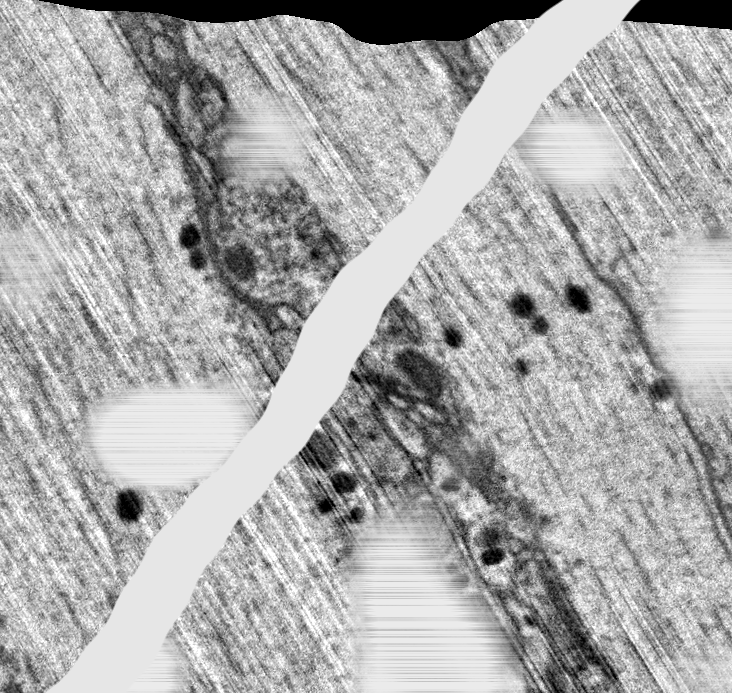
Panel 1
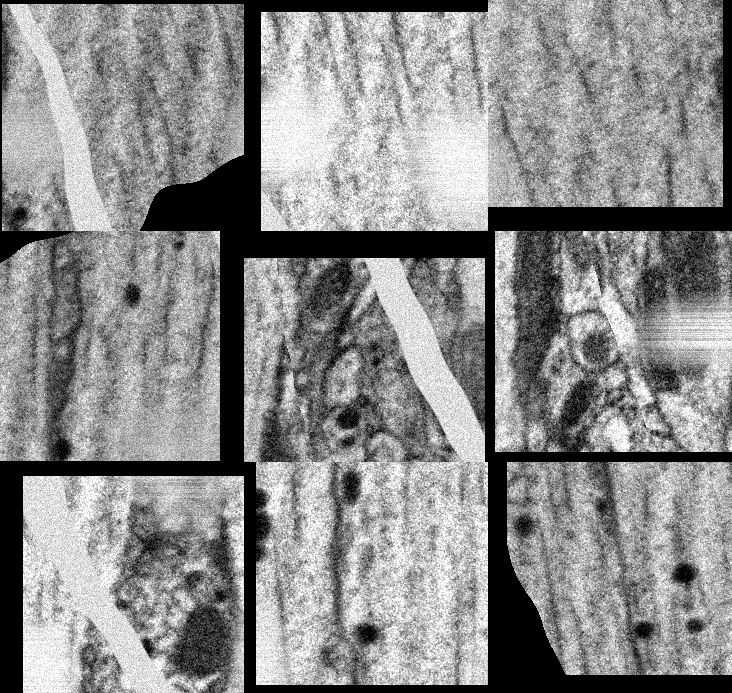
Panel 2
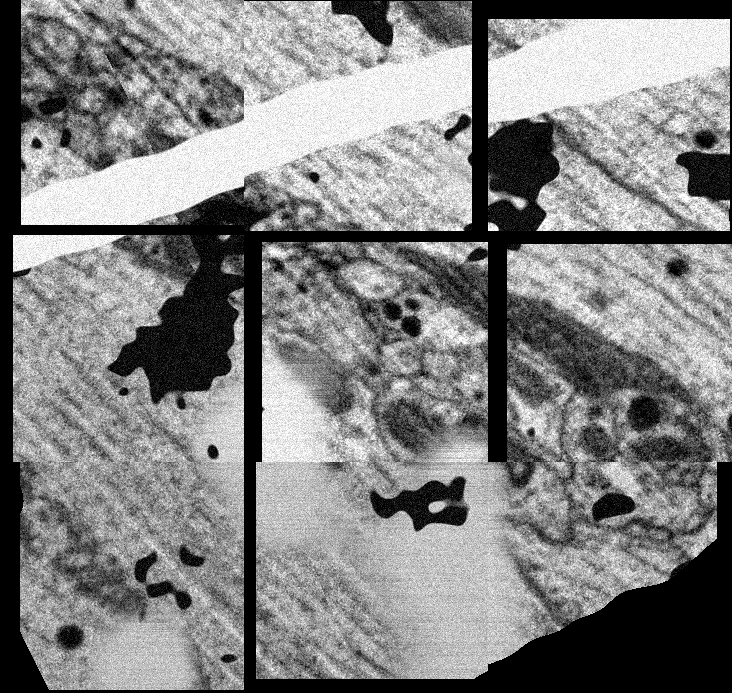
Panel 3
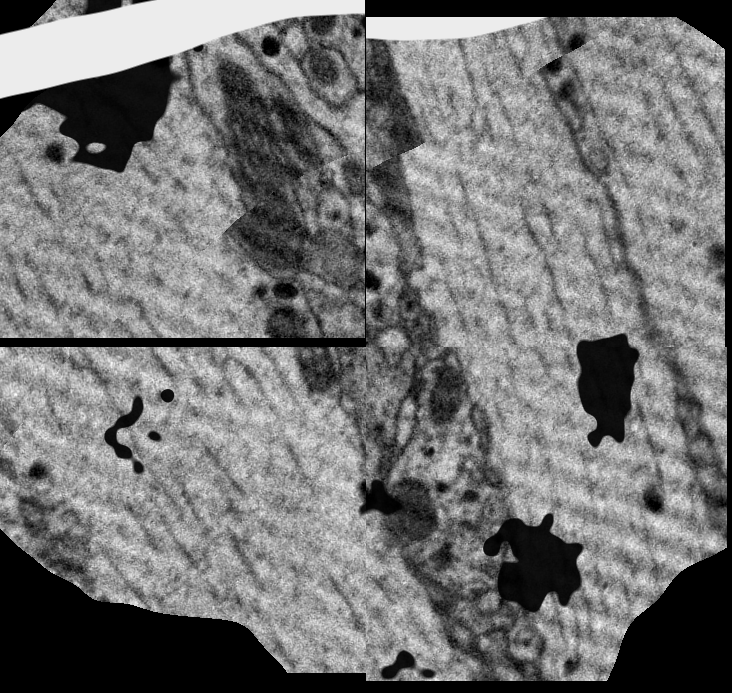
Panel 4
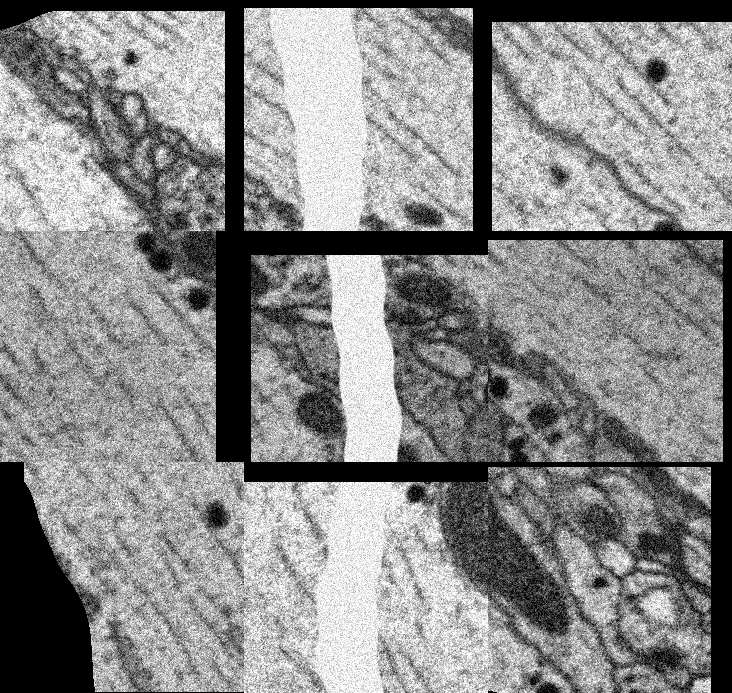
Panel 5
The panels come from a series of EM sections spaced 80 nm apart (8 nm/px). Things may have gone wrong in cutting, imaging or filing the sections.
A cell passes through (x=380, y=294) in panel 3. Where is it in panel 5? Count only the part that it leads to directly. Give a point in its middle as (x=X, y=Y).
(x=446, y=356)

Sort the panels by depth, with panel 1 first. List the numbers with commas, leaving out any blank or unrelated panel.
1, 5, 4, 2, 3

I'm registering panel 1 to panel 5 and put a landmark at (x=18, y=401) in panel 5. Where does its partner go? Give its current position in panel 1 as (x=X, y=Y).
(x=26, y=350)

